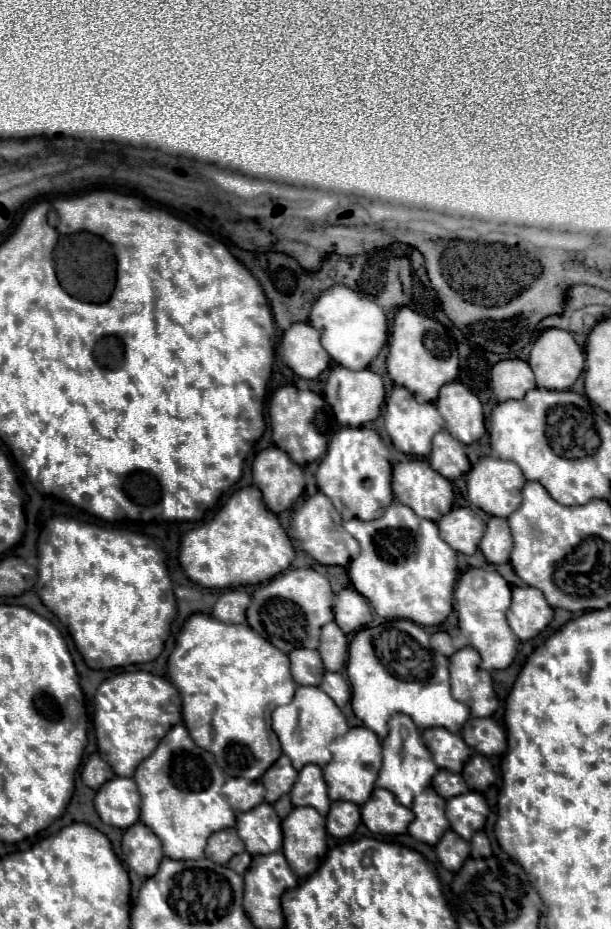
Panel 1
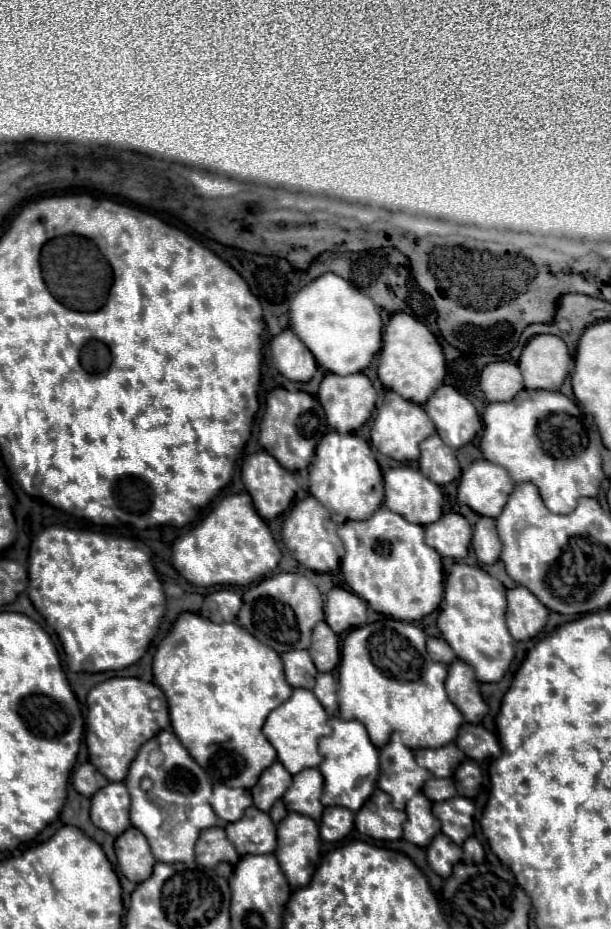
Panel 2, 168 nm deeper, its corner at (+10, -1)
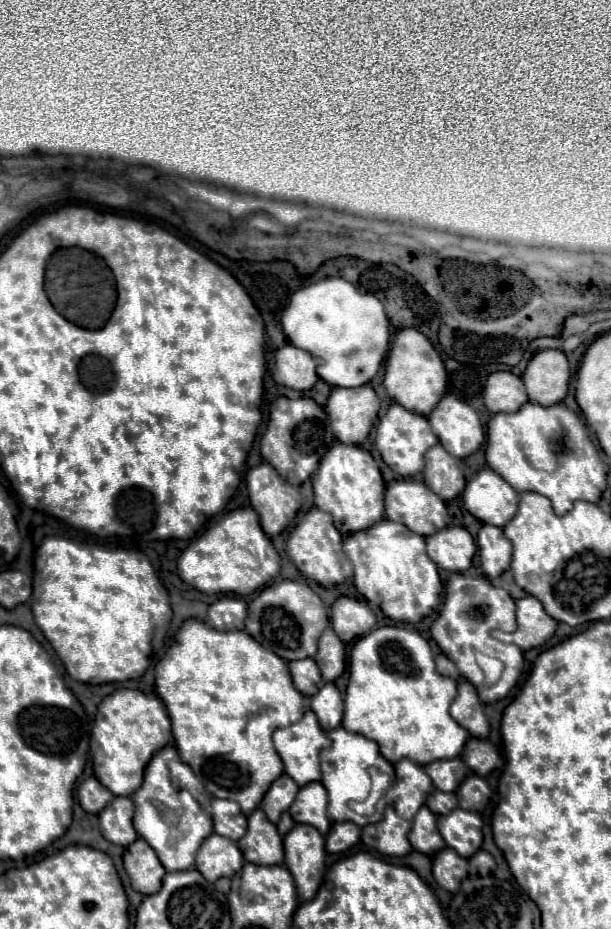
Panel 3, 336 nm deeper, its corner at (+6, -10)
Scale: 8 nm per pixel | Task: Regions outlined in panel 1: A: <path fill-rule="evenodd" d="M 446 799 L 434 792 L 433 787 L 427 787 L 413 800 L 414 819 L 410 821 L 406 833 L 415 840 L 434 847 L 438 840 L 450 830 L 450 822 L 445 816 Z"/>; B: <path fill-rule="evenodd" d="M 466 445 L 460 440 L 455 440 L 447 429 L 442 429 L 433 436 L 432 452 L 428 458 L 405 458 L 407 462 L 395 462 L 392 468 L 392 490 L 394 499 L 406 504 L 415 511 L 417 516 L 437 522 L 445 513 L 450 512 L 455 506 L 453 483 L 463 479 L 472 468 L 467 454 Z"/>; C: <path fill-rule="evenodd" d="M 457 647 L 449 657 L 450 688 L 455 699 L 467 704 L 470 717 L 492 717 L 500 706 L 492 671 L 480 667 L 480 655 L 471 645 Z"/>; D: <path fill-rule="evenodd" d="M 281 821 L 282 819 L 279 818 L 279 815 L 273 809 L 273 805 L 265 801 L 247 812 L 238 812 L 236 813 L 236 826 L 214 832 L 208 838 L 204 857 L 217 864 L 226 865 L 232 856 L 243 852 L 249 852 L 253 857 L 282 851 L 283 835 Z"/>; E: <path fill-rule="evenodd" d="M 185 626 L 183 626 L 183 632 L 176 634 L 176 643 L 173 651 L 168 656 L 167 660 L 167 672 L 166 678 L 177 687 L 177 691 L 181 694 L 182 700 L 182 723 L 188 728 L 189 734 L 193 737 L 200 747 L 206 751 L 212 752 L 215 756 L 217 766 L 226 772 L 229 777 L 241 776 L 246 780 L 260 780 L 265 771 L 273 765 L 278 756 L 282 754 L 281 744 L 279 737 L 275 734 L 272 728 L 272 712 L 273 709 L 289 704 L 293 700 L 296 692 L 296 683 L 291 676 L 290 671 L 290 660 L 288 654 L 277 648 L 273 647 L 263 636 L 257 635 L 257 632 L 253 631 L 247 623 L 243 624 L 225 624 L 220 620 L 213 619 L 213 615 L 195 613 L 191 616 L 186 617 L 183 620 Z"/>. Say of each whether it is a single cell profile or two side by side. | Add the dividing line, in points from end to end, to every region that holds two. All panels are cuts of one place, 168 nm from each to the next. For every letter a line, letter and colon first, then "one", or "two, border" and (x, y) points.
A: one
B: two, border (427, 458), (428, 463), (451, 482)
C: one
D: two, border (234, 827), (236, 834), (244, 843), (246, 851)
E: one

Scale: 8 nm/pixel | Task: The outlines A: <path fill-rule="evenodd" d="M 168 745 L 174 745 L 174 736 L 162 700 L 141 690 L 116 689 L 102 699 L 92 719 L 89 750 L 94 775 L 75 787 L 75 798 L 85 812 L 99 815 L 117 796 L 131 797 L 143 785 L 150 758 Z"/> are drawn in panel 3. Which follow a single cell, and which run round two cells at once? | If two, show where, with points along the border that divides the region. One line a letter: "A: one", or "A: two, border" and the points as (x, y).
A: two, border (94, 774), (105, 786), (116, 796)

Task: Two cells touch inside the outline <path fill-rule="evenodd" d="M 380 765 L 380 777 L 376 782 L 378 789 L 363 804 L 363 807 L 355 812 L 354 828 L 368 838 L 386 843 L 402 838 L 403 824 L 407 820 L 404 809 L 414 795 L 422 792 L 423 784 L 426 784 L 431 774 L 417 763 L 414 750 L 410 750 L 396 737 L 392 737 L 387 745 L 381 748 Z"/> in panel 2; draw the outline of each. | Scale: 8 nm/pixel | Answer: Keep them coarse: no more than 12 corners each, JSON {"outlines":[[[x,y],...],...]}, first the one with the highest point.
{"outlines":[[[392,737],[376,784],[397,810],[422,792],[430,772]],[[378,788],[354,828],[386,843],[402,838],[405,811]]]}

